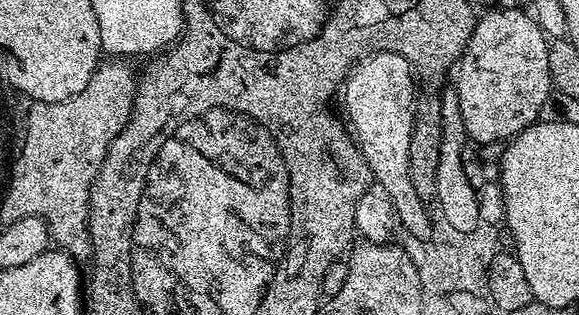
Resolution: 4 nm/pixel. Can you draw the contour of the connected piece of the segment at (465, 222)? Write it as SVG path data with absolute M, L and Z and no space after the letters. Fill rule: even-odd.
M450 87L439 96L440 119L443 125L442 142L439 149L439 166L436 170L436 209L440 217L457 232L477 234L478 224L482 221L482 205L478 202L478 193L466 174L466 165L462 162L462 144L467 144L464 115L460 115L460 99L457 88Z

